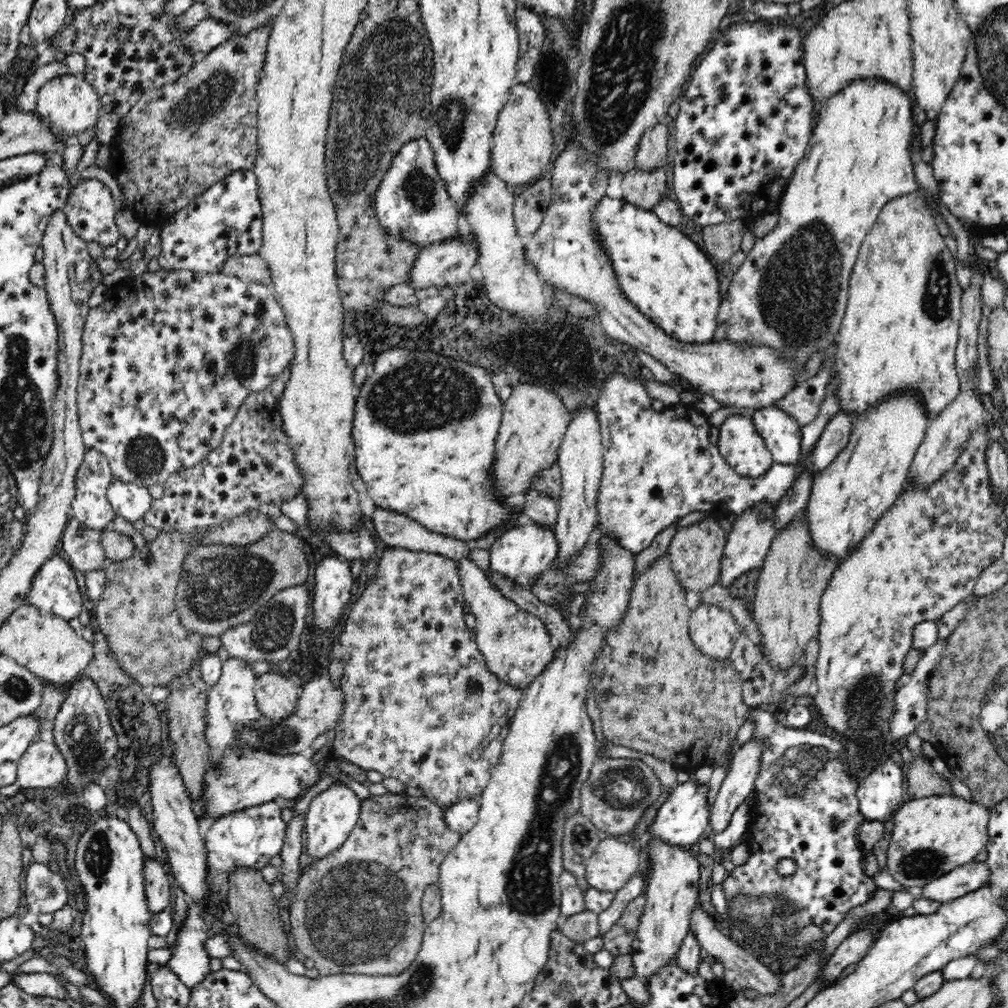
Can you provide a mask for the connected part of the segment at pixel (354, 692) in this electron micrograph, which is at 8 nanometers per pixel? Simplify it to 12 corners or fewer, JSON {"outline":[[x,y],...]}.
{"outline":[[382,550],[327,660],[332,751],[448,808],[523,689],[454,559]]}

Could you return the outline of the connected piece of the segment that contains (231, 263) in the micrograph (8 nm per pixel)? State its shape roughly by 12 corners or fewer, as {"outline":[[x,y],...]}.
{"outline":[[258,253],[228,256],[221,273],[271,286],[266,260]]}

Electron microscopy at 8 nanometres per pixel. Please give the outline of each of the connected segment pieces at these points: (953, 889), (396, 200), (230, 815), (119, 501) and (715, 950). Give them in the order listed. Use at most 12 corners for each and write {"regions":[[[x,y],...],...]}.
{"regions":[[[984,861],[954,868],[919,894],[948,902],[988,884]],[[424,137],[374,193],[388,234],[430,246],[462,233]],[[275,801],[226,812],[206,832],[211,898],[226,907],[235,865],[280,853]],[[111,484],[107,496],[115,517],[131,524],[153,502],[136,484]],[[699,904],[689,928],[701,948],[722,962],[725,980],[778,996],[782,980],[745,945],[723,935]]]}

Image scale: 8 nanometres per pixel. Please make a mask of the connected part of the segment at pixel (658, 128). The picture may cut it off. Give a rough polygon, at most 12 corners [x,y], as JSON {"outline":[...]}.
{"outline":[[668,127],[642,134],[633,160],[642,170],[667,164]]}

